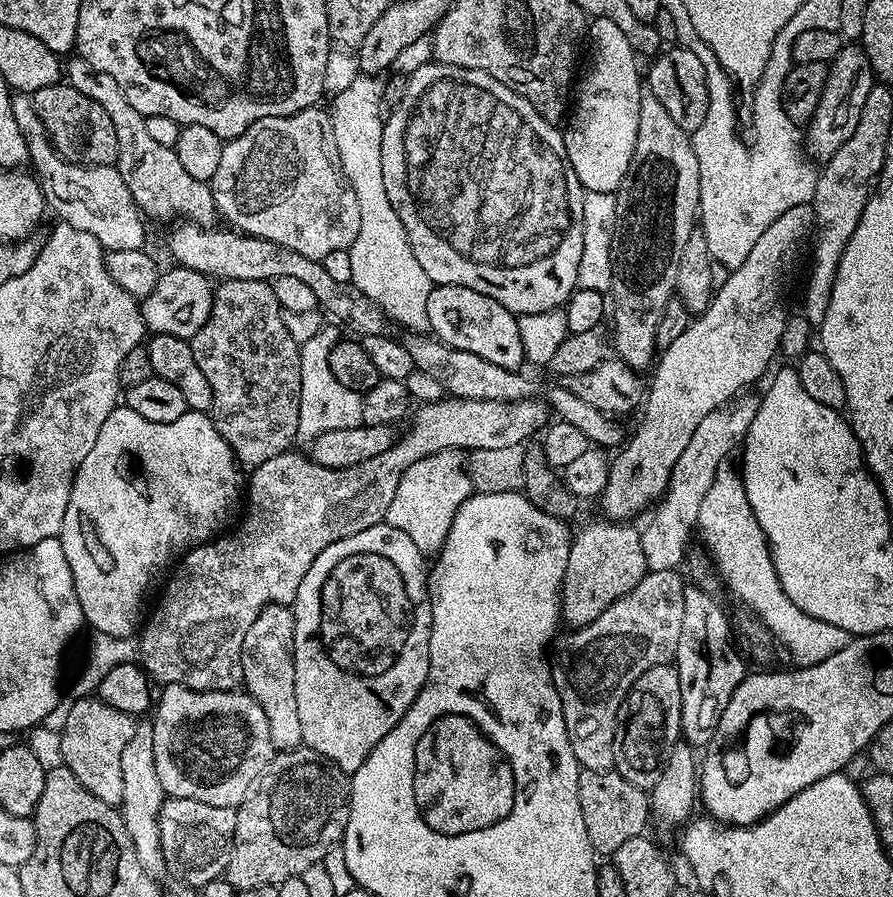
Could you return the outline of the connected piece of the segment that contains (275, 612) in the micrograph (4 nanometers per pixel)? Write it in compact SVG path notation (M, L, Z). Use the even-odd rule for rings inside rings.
M267 604L258 618L254 618L250 630L246 630L246 638L242 638L242 654L239 659L242 684L266 714L272 746L276 750L299 748L304 739L302 722L298 722L298 702L294 690L296 671L292 657L292 639L295 621L291 607Z

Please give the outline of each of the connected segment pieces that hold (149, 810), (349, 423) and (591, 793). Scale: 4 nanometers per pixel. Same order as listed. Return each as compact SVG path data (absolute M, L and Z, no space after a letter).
M145 718L137 723L130 742L126 742L126 750L122 750L122 815L128 837L136 851L140 865L149 874L156 874L164 868L164 859L158 834L158 814L164 805L166 793L162 782L158 782L158 770L154 770L154 730L151 719Z
M324 324L311 339L300 347L299 360L299 430L298 434L315 439L326 430L354 429L363 425L361 393L342 386L330 374L327 356L340 339L339 327L334 324Z
M583 769L578 778L578 802L582 806L582 822L586 822L586 834L597 854L611 854L635 836L645 835L644 827L650 824L650 796L634 782L626 782L615 770L599 772Z

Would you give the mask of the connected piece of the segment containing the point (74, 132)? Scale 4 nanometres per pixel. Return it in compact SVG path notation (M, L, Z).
M57 82L31 93L32 105L48 136L48 142L64 160L70 164L95 166L97 164L115 165L118 154L118 138L114 126L98 102L86 98L74 90L67 82Z

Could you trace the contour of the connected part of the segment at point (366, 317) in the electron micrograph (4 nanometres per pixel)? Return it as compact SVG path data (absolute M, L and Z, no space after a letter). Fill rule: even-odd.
M187 222L179 226L181 228L174 229L172 237L168 240L168 248L176 259L173 261L179 267L201 272L202 275L215 278L217 281L267 280L271 282L278 276L298 278L305 286L310 286L310 290L314 290L317 305L328 316L332 315L333 321L339 322L344 328L348 327L352 331L349 333L360 338L381 335L382 313L379 306L351 283L334 282L334 278L326 274L323 263L306 258L281 244L260 240L256 236L245 236L235 230L216 232L215 229L202 228Z

